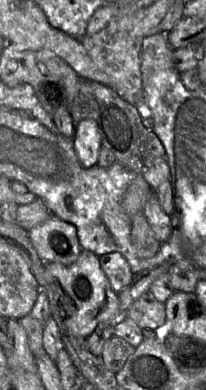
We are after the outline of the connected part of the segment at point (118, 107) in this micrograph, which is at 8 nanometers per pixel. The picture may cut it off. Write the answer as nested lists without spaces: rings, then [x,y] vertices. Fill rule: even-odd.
[[[83,79],[80,94],[70,108],[75,128],[83,119],[93,119],[98,125],[101,145],[109,148],[117,163],[134,174],[143,175],[145,168],[159,159],[166,159],[166,151],[153,130],[147,129],[137,106],[120,97],[112,87]]]

